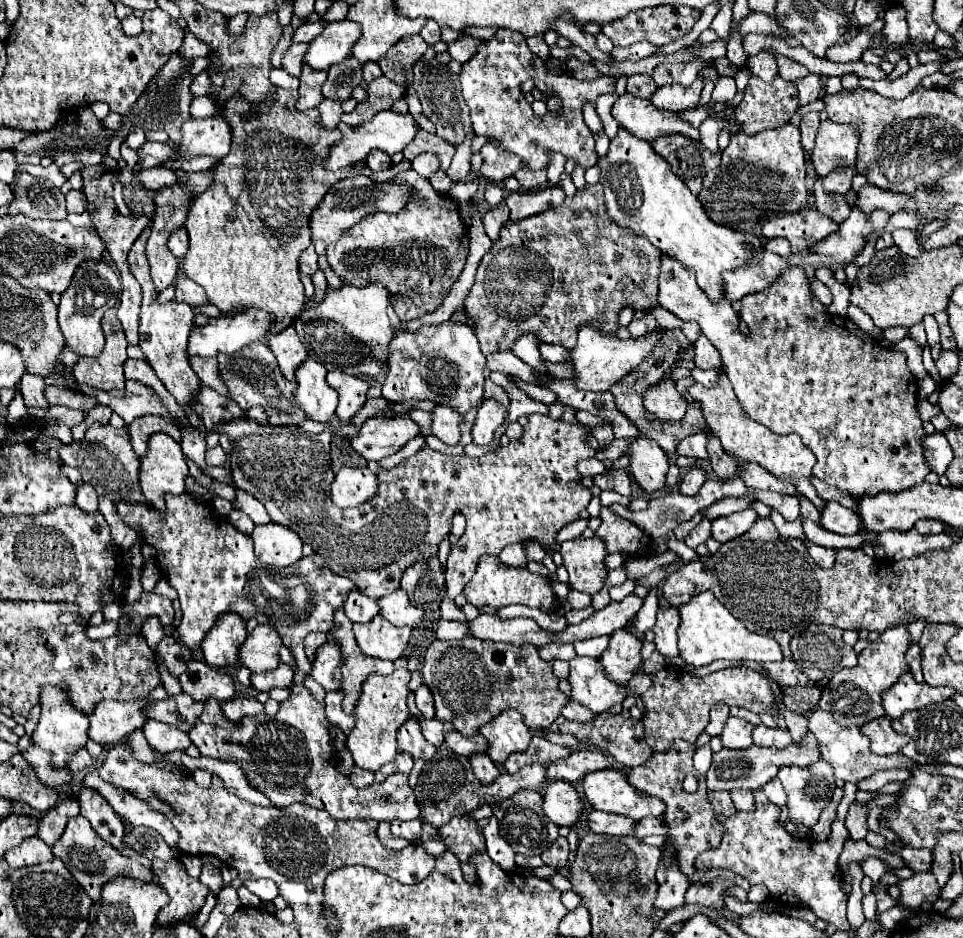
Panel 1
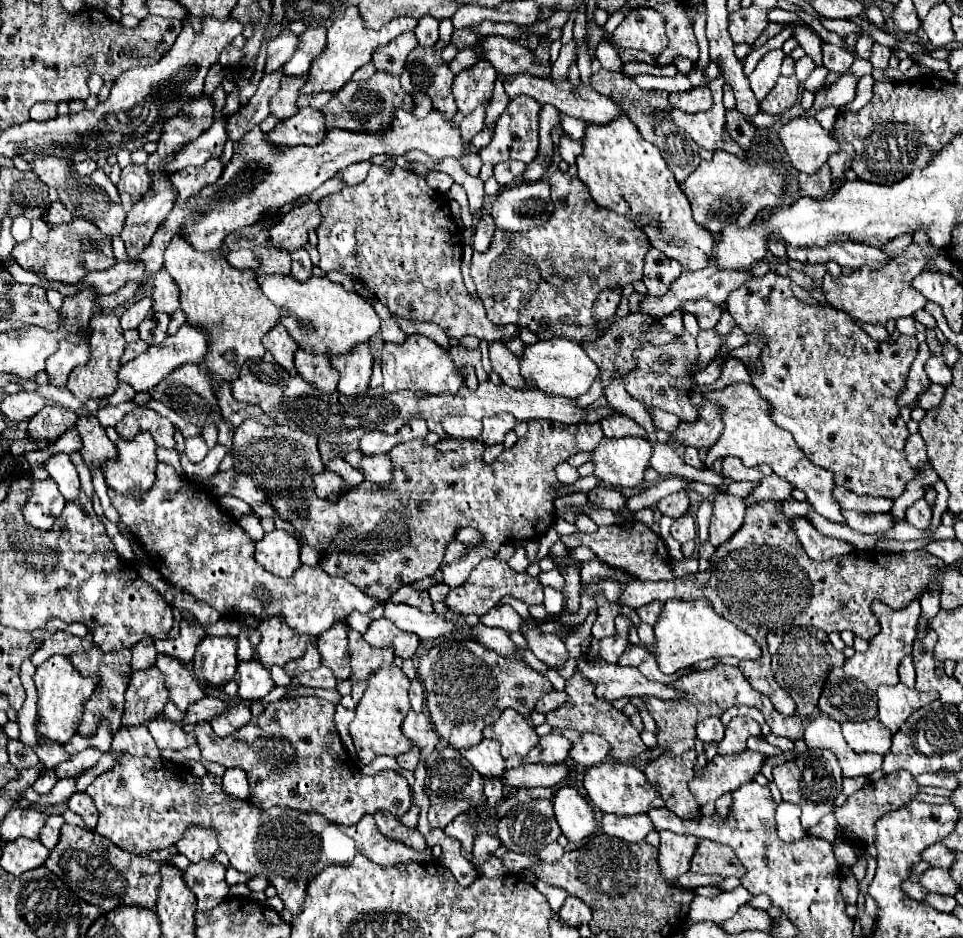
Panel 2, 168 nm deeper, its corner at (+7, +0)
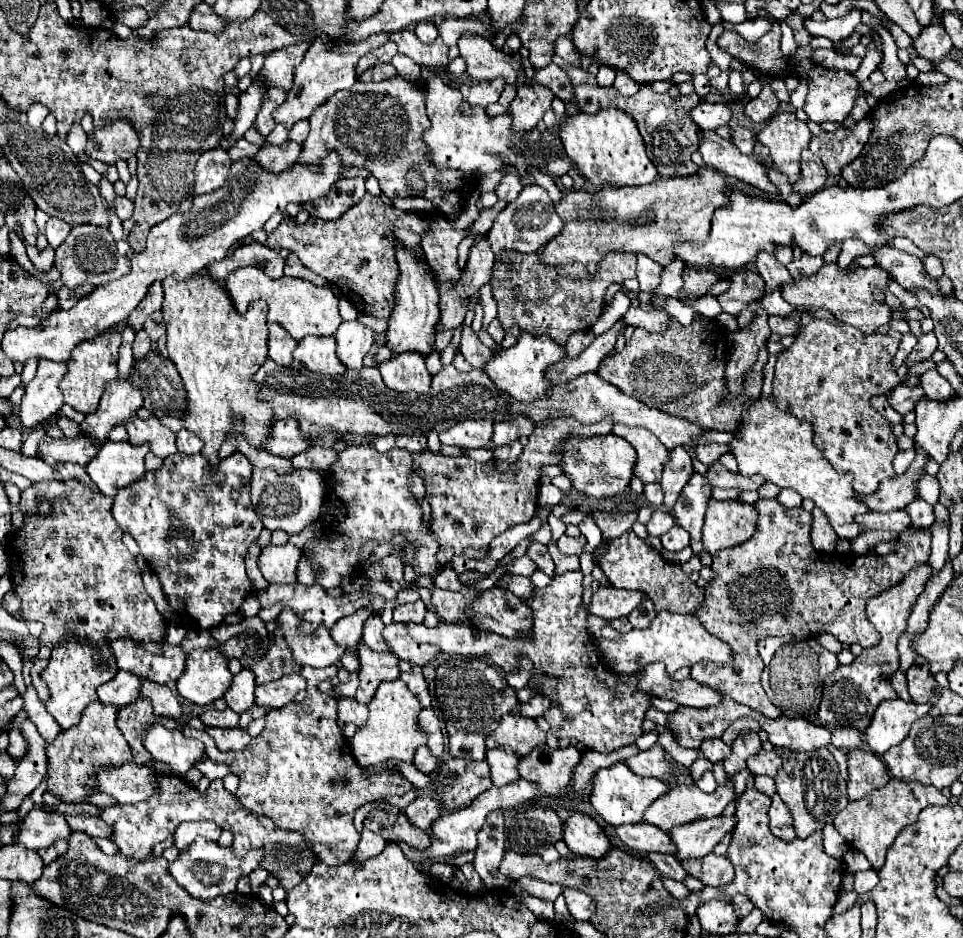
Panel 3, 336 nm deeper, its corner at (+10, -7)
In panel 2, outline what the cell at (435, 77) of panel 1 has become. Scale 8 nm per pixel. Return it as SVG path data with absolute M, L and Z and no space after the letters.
M418 45L408 55L406 69L410 71L412 85L416 87L416 91L424 91L432 99L432 107L444 119L452 119L458 111L452 95L454 73L450 71L448 63L442 61L440 51Z

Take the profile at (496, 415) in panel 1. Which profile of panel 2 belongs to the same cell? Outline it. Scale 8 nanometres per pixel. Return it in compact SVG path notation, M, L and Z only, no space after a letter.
M496 415L496 417L484 417L482 419L482 443L484 445L494 445L494 443L502 443L504 435L508 431L514 429L516 425L516 417L512 415Z

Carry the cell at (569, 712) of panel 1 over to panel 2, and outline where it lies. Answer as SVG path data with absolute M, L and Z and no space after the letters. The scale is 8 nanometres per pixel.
M552 691L552 693L544 693L542 699L536 703L536 711L540 713L550 713L550 711L556 711L560 705L566 703L566 693L564 691Z

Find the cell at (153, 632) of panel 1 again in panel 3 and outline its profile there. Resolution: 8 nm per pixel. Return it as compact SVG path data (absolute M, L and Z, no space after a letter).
M117 672L113 680L97 688L97 698L105 706L115 706L117 710L139 698L141 678L131 672Z

